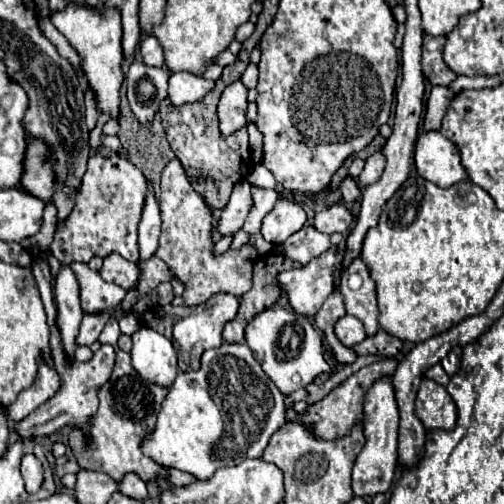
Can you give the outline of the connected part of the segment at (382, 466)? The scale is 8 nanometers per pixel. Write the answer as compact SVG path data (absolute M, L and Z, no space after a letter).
M381 377L367 393L365 399L365 425L373 429L365 429L365 447L359 453L355 467L353 467L353 493L359 497L385 493L391 487L395 467L397 467L397 425L399 425L399 411L395 401L395 389L391 377Z

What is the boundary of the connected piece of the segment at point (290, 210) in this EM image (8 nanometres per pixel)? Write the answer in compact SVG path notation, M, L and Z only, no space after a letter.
M277 199L275 207L263 217L261 233L265 241L277 245L277 243L283 243L289 235L297 233L305 225L305 221L307 221L307 215L299 203Z

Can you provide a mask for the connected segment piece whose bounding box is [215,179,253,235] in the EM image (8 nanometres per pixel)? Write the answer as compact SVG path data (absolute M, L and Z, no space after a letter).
M241 181L233 187L233 193L231 193L231 199L229 203L225 205L215 229L221 233L221 235L233 235L235 231L239 231L245 223L245 217L249 213L249 207L253 205L251 201L251 195L249 195L249 181Z

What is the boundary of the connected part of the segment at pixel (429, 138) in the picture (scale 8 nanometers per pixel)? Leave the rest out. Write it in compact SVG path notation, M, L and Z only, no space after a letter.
M439 131L419 135L415 145L415 167L423 179L429 179L439 187L451 187L453 183L467 179L457 145Z

